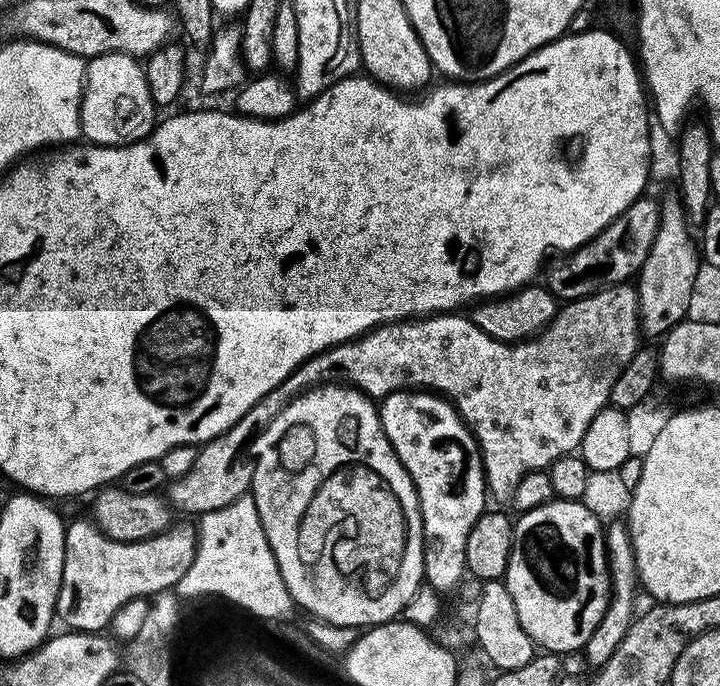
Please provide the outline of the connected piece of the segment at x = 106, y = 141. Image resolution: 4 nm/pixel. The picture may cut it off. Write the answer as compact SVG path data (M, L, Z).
M110 52L85 63L79 124L81 137L87 143L116 147L144 140L156 125L156 113L144 66L135 57L124 52Z

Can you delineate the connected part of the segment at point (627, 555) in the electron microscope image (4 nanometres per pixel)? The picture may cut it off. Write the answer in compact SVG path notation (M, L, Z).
M609 523L604 529L604 545L608 551L608 577L612 583L612 598L608 601L606 614L602 614L602 622L598 622L594 634L590 634L590 638L583 646L587 663L596 670L601 668L617 649L638 612L635 604L636 592L638 593L636 559L627 523Z

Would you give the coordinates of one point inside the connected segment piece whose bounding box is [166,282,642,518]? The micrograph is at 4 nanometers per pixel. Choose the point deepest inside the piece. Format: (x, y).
(526, 404)

